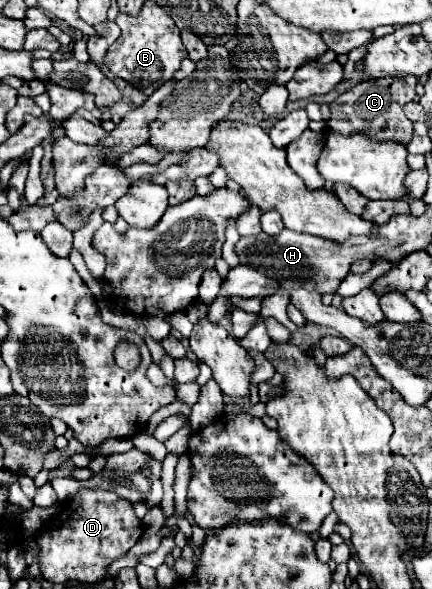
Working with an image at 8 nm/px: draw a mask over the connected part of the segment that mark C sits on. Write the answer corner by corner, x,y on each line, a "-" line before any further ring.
385,76
373,78
357,84
355,88
341,94
335,102
331,102
331,118
327,122
329,130
337,130
339,134
353,134
357,130
369,132
377,140
395,140
407,144
413,136
413,124
407,120
403,106
415,98
415,76

